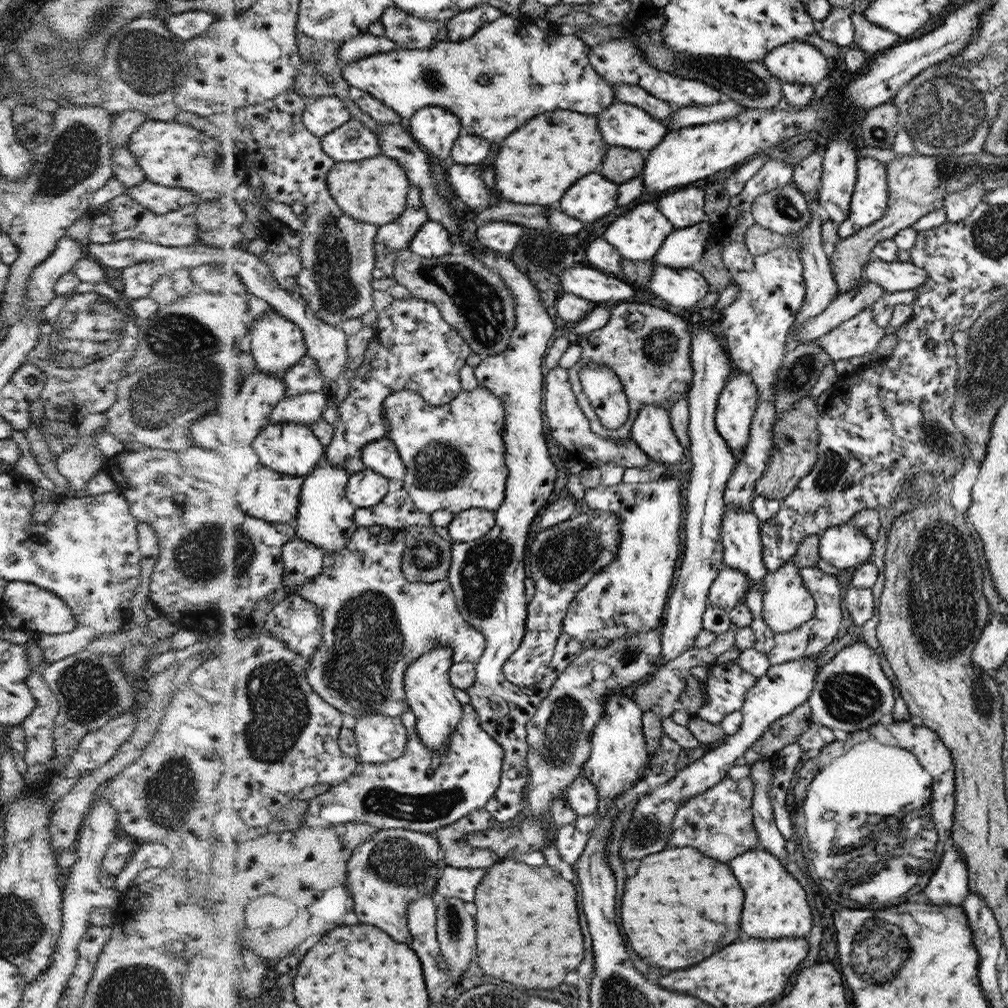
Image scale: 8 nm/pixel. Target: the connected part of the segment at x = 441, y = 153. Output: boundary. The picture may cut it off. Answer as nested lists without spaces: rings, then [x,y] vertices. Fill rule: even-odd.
[[[440,105],[420,109],[416,116],[407,120],[407,125],[423,148],[444,163],[450,162],[456,142],[465,132],[462,119]]]

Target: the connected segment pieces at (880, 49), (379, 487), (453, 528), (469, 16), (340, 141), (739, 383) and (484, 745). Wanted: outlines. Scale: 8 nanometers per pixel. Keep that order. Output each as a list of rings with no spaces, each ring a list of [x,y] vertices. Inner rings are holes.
[[[856,12],[852,20],[855,26],[856,48],[873,56],[888,51],[890,47],[904,39],[900,34],[888,32],[887,29],[871,24],[870,21],[865,20],[863,13]]]
[[[372,469],[352,474],[347,493],[351,502],[359,508],[373,508],[381,504],[390,494],[392,480]]]
[[[472,508],[455,516],[449,526],[451,535],[462,542],[480,539],[495,526],[495,514],[492,511]]]
[[[480,4],[450,20],[444,38],[454,42],[470,40],[482,26],[500,19],[504,14],[505,12],[496,6]]]
[[[355,118],[326,135],[322,144],[337,162],[358,162],[384,153],[378,133]]]
[[[740,370],[727,381],[719,396],[715,424],[734,455],[750,443],[751,424],[758,414],[759,400],[759,388],[753,378]]]
[[[471,702],[464,705],[464,712],[463,721],[452,733],[448,755],[436,753],[434,749],[426,747],[420,732],[417,729],[412,730],[410,739],[408,739],[408,751],[404,753],[404,756],[392,759],[387,763],[361,762],[358,770],[350,779],[338,786],[333,785],[327,793],[310,800],[312,805],[308,809],[308,820],[304,821],[304,825],[310,828],[330,828],[346,823],[366,822],[374,824],[376,828],[382,828],[382,830],[406,829],[435,835],[438,830],[470,816],[472,811],[486,807],[488,800],[496,794],[496,790],[500,787],[504,748],[488,733],[483,732],[475,718]]]

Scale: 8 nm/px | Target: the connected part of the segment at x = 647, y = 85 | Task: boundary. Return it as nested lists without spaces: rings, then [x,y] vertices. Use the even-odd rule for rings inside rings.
[[[632,34],[631,38],[617,38],[600,43],[590,48],[590,61],[596,68],[596,72],[608,81],[608,84],[630,83],[646,89],[654,97],[665,100],[672,106],[712,106],[720,102],[720,91],[714,87],[704,84],[699,80],[672,75],[668,72],[656,69],[654,65],[642,59],[640,47],[638,47],[637,36]]]

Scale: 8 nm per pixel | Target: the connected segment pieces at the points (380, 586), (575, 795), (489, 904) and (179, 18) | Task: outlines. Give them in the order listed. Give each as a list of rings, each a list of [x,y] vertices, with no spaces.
[[[374,525],[371,527],[361,527],[358,532],[350,539],[350,543],[340,551],[340,553],[330,553],[327,555],[327,562],[324,567],[324,573],[320,573],[318,577],[308,581],[304,585],[298,585],[298,592],[304,598],[316,603],[320,608],[324,622],[324,642],[319,652],[312,658],[312,668],[308,672],[308,681],[312,683],[314,689],[320,693],[332,705],[336,705],[338,709],[350,714],[357,719],[364,717],[368,713],[382,713],[392,715],[394,717],[403,717],[406,713],[410,712],[411,704],[408,702],[407,694],[407,681],[406,671],[410,664],[414,663],[416,659],[421,658],[424,654],[432,652],[436,648],[450,647],[456,650],[456,657],[454,661],[472,662],[478,664],[482,657],[485,647],[486,638],[484,633],[478,631],[466,617],[463,611],[459,608],[459,600],[455,592],[454,586],[449,579],[434,581],[428,583],[421,583],[420,581],[408,580],[404,574],[404,555],[406,555],[407,544],[407,531],[401,528],[390,528],[388,525]]]
[[[581,774],[575,782],[565,790],[566,801],[578,816],[592,815],[599,808],[599,792],[596,784]]]
[[[506,859],[498,860],[488,870],[492,872],[488,872],[488,880],[484,880],[484,884],[480,884],[476,890],[474,900],[478,906],[476,952],[480,968],[484,968],[484,974],[488,976],[496,976],[534,990],[548,990],[562,984],[566,974],[572,972],[584,958],[584,940],[578,924],[574,886],[548,865],[534,867]]]
[[[190,10],[165,15],[165,26],[182,42],[203,36],[219,15],[202,10]]]

